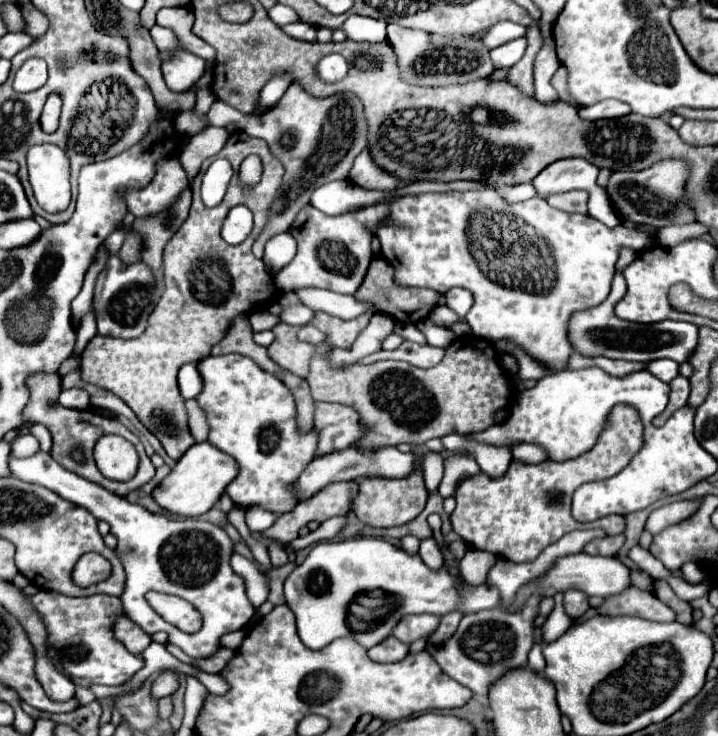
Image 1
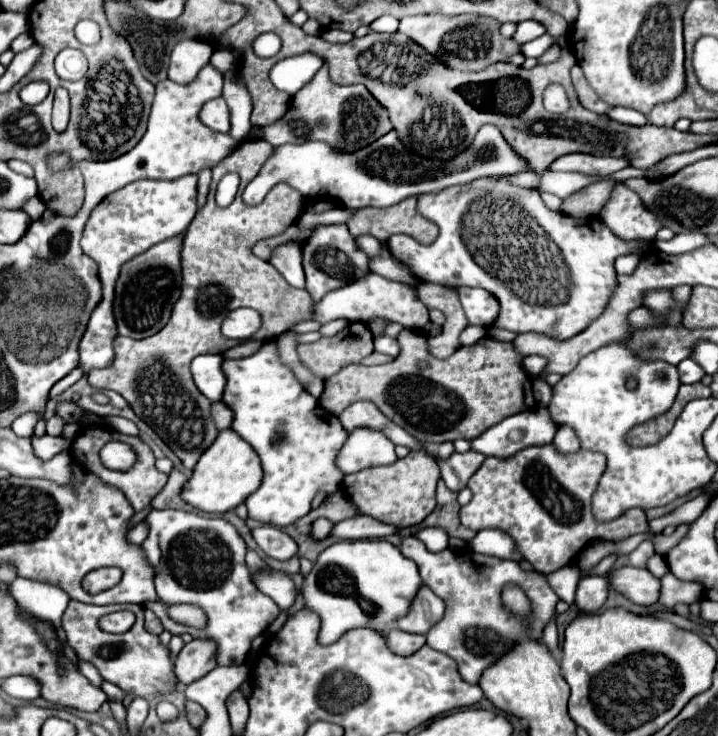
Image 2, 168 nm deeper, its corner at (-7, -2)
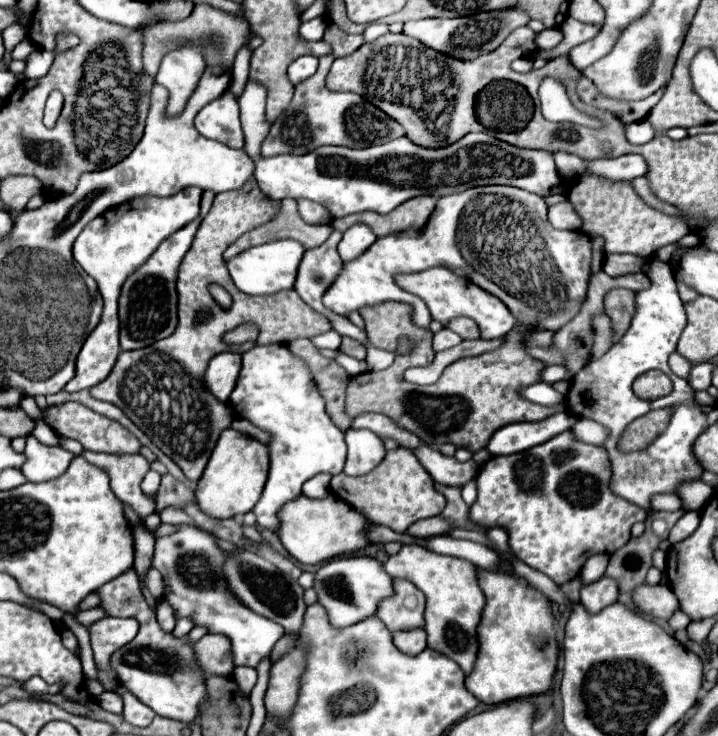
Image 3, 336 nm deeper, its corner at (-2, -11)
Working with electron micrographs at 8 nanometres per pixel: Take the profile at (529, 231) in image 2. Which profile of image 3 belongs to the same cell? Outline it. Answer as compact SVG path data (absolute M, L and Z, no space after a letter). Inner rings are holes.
M482 186L460 194L450 194L438 200L422 230L406 230L376 240L360 258L344 264L336 282L324 294L324 306L340 316L348 316L366 306L376 306L392 300L392 276L396 272L422 272L428 268L448 268L456 276L464 276L476 286L500 298L518 324L538 330L558 332L580 312L586 300L588 280L592 276L592 242L584 232L556 230L546 218L546 202L542 196L512 188L512 186Z

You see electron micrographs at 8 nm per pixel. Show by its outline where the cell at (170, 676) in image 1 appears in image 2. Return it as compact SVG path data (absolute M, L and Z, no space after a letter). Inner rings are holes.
M193 639L175 659L175 675L181 685L193 683L217 667L217 643L213 639Z

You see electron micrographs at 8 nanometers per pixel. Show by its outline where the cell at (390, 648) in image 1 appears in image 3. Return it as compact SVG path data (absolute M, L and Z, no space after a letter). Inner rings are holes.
M424 628L408 630L408 632L396 632L392 636L392 642L396 642L396 648L408 656L416 656L426 648L426 632Z

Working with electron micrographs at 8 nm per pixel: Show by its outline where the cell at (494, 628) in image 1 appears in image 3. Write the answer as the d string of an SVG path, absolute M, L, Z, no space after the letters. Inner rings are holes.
M404 544L402 550L390 556L384 564L386 572L394 578L404 578L416 584L426 596L426 634L428 648L442 652L450 660L454 660L464 674L468 676L474 668L478 656L478 622L484 610L486 598L478 586L478 566L464 558L442 556L430 552L418 544Z

